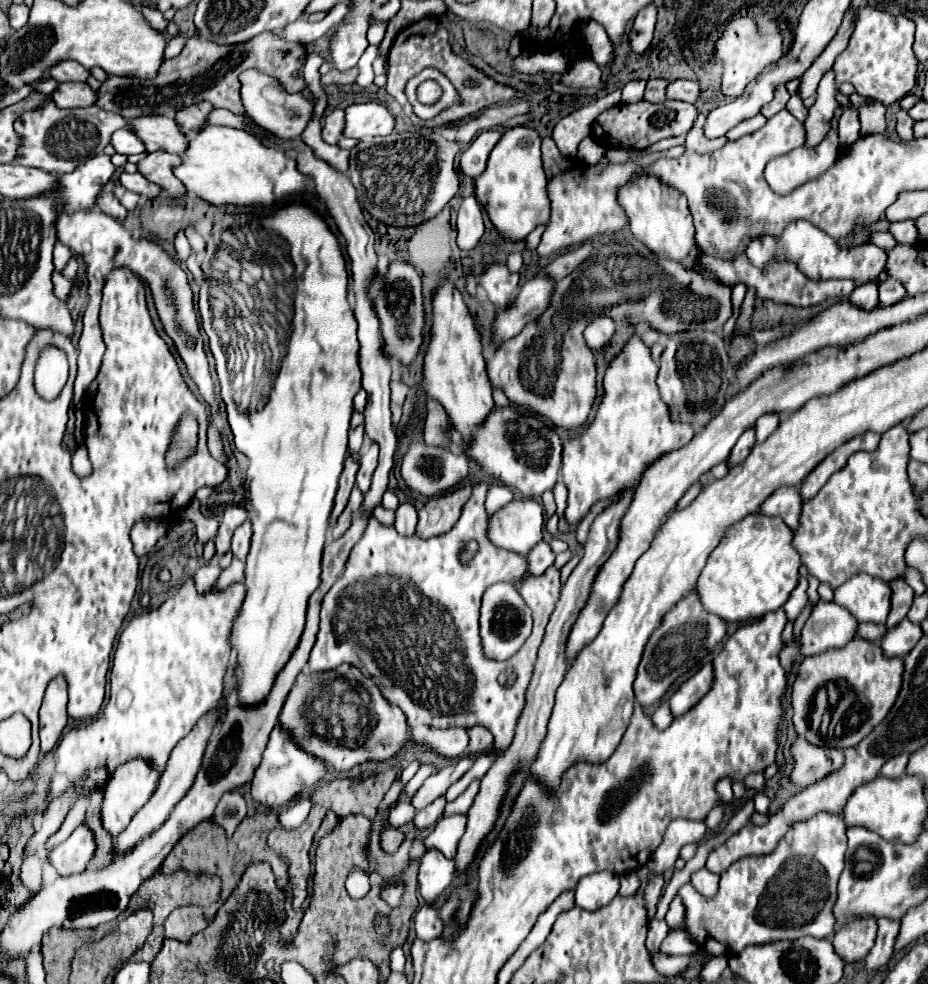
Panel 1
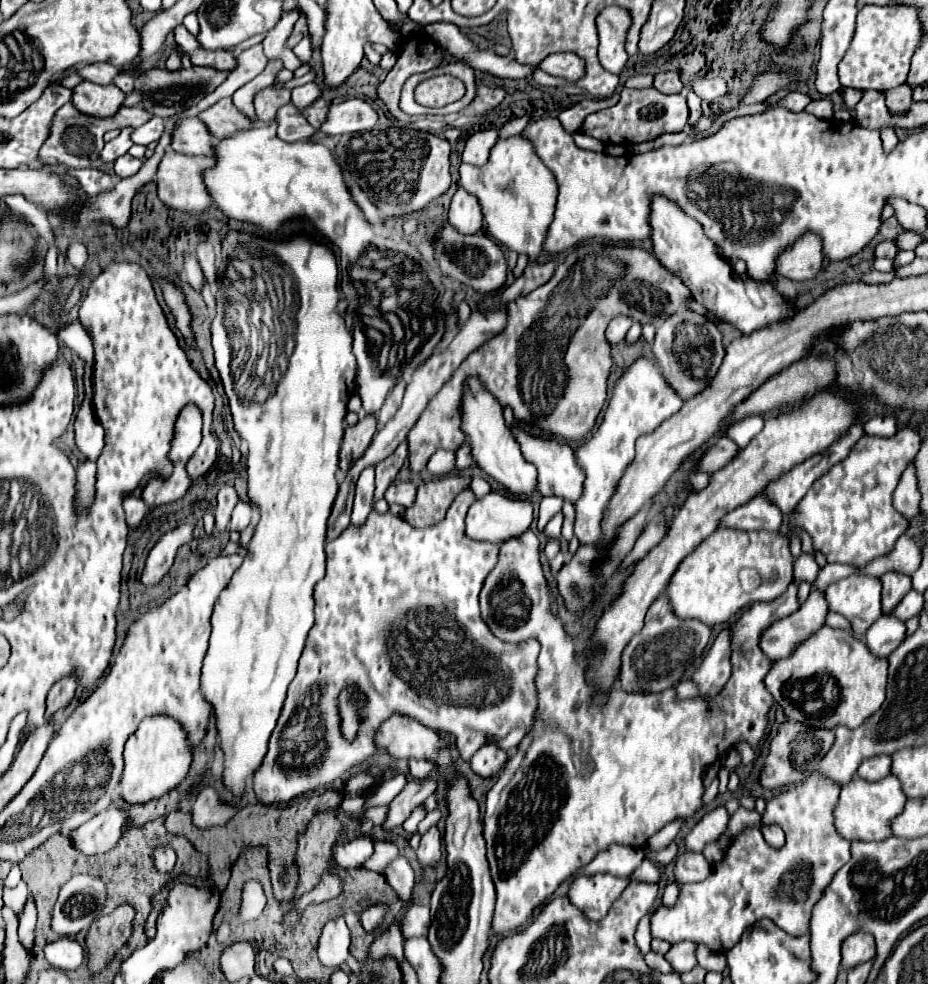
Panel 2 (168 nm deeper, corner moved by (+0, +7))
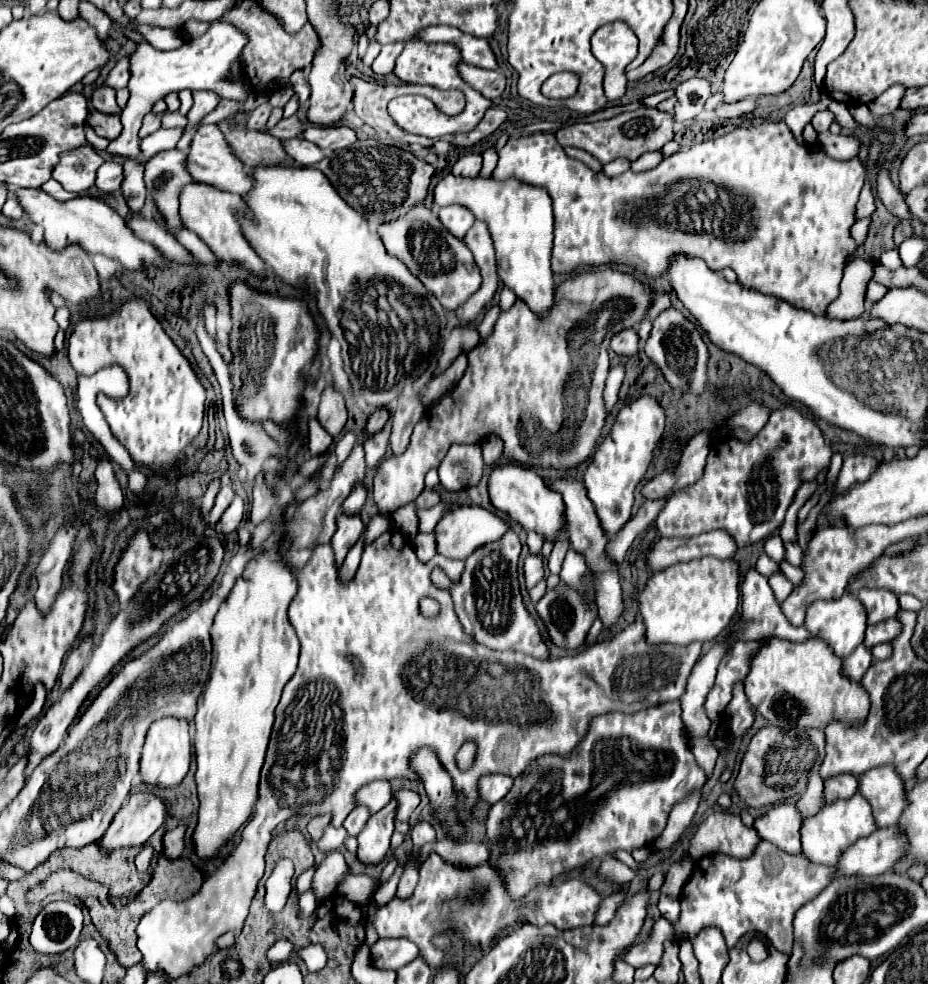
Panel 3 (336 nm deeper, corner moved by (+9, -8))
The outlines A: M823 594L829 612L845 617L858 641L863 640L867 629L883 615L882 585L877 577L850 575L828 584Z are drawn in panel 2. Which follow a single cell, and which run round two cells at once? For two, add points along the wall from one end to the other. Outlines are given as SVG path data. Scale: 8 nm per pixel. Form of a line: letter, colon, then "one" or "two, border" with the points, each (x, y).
A: one

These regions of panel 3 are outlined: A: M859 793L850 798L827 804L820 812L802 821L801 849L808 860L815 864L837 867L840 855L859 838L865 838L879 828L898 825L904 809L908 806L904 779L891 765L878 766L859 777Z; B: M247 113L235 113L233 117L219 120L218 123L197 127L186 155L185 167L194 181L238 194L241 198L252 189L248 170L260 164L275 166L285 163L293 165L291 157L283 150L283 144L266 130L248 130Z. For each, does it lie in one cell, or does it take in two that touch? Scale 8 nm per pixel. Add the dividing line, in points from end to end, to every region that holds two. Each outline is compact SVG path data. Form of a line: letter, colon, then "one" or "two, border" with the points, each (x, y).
A: two, border (858, 794), (861, 794), (871, 805), (873, 818), (878, 826)
B: two, border (217, 123), (227, 145), (247, 170)

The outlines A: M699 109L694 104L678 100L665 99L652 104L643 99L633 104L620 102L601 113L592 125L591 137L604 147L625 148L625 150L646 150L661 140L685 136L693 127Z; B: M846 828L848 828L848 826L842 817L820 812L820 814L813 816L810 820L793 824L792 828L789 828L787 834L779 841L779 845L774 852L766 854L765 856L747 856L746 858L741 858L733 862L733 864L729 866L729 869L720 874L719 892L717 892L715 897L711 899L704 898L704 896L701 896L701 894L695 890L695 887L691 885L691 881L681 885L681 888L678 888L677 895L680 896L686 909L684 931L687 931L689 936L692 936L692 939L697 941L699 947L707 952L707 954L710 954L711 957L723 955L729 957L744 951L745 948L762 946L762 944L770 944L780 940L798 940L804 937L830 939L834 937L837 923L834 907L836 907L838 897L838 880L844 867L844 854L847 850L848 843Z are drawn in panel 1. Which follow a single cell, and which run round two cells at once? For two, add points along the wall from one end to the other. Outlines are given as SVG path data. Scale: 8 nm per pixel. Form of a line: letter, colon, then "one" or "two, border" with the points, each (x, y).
A: one
B: one

